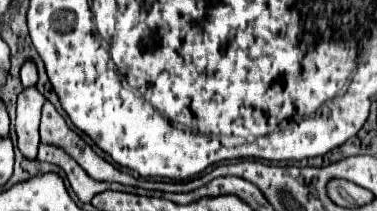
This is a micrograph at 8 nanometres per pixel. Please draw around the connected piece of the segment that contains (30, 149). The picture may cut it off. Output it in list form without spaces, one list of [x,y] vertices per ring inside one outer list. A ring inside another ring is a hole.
[[[24,88],[18,96],[16,106],[16,134],[18,134],[18,150],[28,156],[30,160],[36,158],[40,136],[38,136],[38,124],[40,124],[40,110],[44,104],[44,96],[38,92],[38,88]]]

